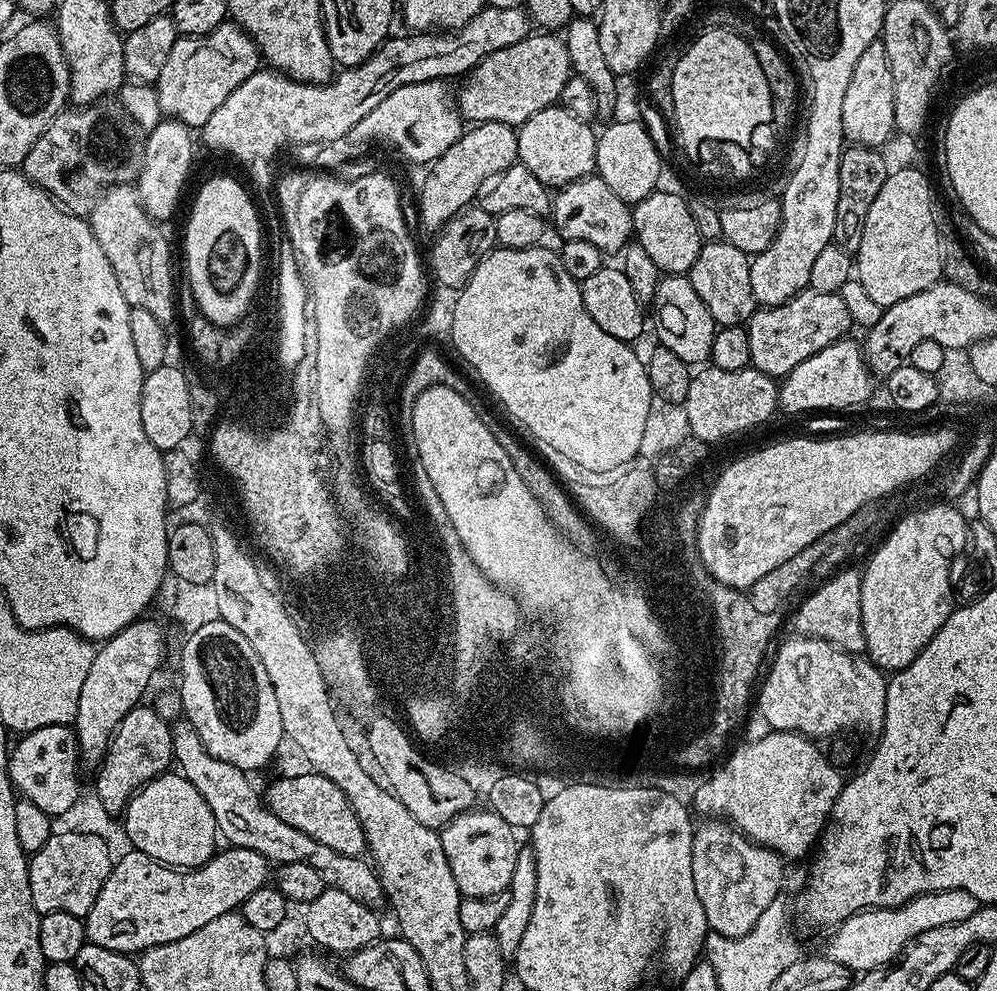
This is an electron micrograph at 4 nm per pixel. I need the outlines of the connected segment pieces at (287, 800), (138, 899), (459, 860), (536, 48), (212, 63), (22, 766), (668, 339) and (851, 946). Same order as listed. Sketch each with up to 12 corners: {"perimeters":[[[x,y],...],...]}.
{"perimeters":[[[311,770],[269,786],[271,812],[338,854],[365,851],[344,792]],[[249,848],[177,870],[113,863],[87,943],[139,954],[237,911],[270,880]],[[491,810],[439,829],[461,897],[507,892],[517,829]],[[529,34],[467,73],[465,121],[519,126],[559,101],[570,54]],[[235,22],[180,36],[160,111],[203,129],[262,57]],[[69,725],[11,745],[13,789],[54,817],[82,795]],[[687,275],[656,287],[659,347],[690,366],[712,355],[718,325]],[[961,888],[857,912],[826,952],[853,974],[977,907]]]}

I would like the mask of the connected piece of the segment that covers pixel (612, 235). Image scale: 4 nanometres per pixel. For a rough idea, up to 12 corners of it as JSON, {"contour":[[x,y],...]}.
{"contour":[[595,174],[552,198],[564,240],[623,253],[632,208]]}

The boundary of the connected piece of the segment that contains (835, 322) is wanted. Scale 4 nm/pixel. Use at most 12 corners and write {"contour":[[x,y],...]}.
{"contour":[[805,288],[747,322],[751,367],[788,376],[853,327],[839,292]]}

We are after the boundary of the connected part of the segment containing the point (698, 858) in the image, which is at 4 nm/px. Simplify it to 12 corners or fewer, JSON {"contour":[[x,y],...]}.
{"contour":[[712,818],[692,837],[711,931],[746,934],[780,895],[779,852]]}

